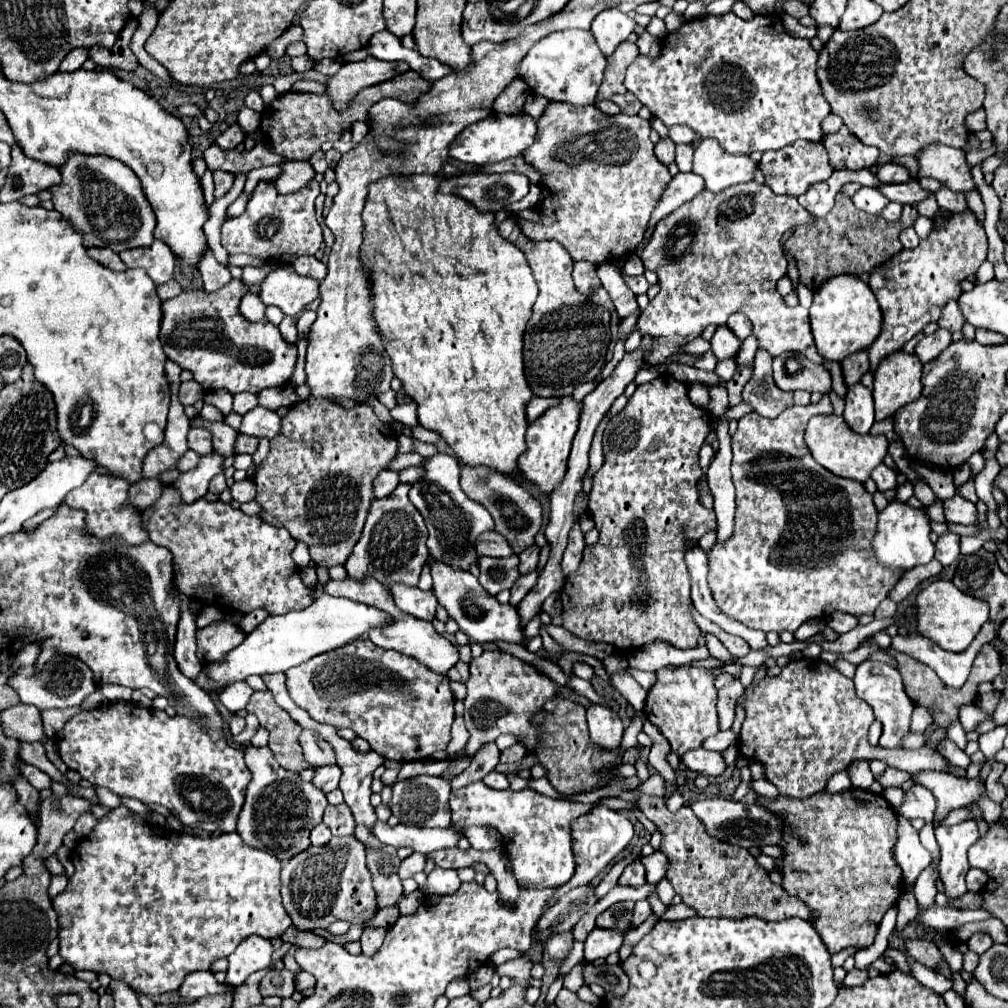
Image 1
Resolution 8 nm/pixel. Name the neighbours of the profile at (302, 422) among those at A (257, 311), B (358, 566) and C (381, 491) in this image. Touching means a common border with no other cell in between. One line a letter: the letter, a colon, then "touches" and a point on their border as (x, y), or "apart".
A: apart
B: touches (361, 531)
C: touches (373, 481)

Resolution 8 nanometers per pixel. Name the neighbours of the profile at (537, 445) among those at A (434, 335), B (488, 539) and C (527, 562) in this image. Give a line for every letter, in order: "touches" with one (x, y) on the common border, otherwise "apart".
A: touches (525, 449)
B: apart
C: apart

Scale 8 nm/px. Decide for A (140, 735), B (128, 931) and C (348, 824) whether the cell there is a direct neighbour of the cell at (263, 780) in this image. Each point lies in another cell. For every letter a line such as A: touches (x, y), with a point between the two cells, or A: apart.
A: touches (246, 789)
B: touches (258, 849)
C: touches (323, 813)

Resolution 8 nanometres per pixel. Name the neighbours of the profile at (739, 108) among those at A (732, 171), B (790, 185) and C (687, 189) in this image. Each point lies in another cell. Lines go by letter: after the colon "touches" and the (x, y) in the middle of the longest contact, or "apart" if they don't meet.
A: touches (722, 148)
B: touches (792, 143)
C: apart

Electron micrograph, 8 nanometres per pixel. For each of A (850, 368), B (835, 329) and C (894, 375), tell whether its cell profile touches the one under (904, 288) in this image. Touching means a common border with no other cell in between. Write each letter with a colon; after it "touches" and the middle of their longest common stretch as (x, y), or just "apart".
A: touches (868, 360)
B: touches (881, 313)
C: touches (884, 358)

